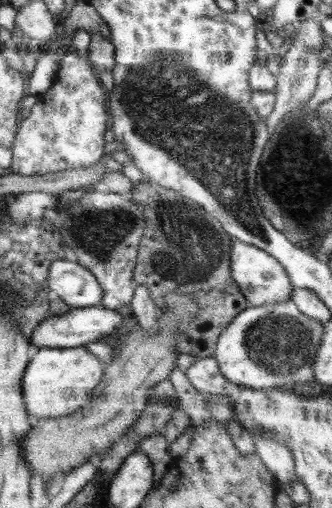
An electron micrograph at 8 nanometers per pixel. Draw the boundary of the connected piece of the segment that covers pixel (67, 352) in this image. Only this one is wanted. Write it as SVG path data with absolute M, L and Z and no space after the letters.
M84 346L74 348L42 348L32 354L24 371L21 389L27 413L45 419L68 416L88 404L91 390L103 377L106 363Z

